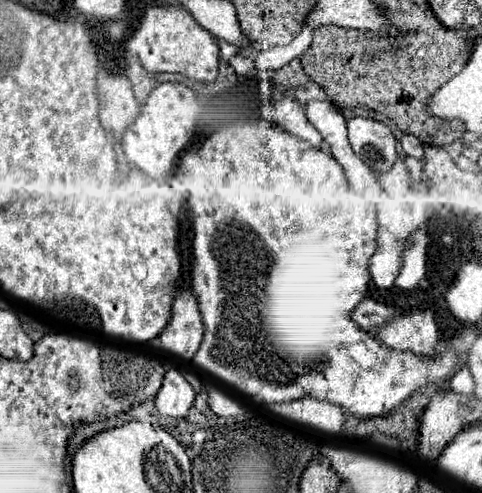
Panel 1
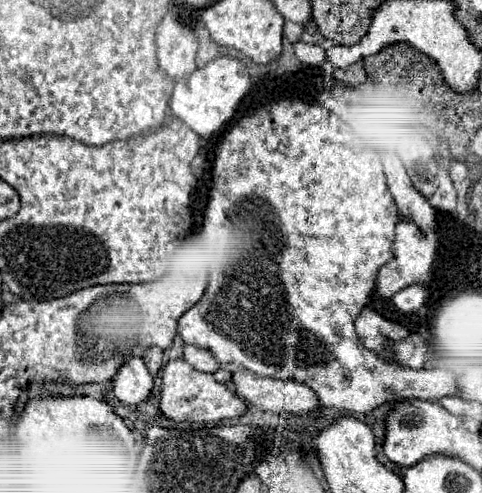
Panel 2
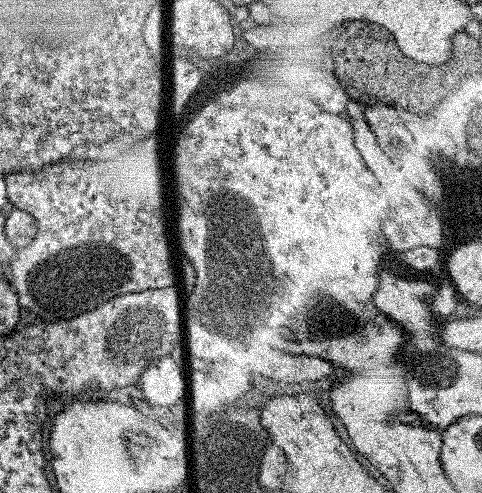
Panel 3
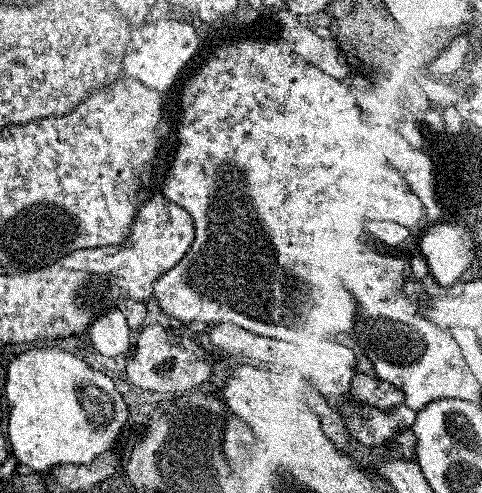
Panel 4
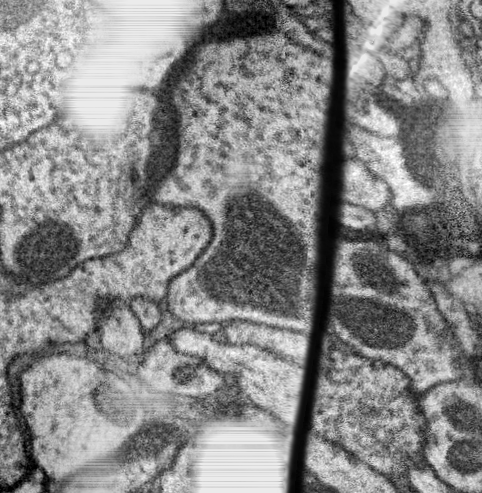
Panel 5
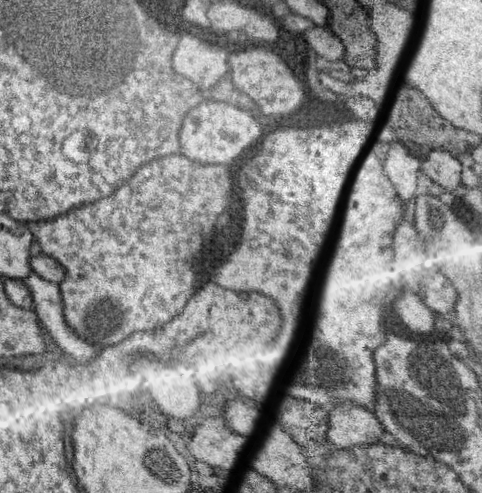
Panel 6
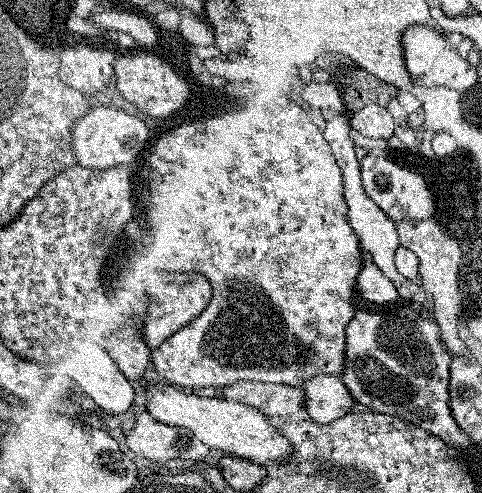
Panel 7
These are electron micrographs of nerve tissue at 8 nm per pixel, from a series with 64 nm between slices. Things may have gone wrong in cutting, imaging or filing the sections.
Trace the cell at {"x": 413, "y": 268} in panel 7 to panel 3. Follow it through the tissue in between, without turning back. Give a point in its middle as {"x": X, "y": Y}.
{"x": 416, "y": 223}

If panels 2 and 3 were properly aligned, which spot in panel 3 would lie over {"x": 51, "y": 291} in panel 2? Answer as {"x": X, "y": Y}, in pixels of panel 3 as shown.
{"x": 72, "y": 310}

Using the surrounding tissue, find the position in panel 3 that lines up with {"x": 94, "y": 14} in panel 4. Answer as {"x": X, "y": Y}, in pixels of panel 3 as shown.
{"x": 130, "y": 55}

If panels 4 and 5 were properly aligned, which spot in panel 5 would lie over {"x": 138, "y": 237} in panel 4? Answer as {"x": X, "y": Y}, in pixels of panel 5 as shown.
{"x": 149, "y": 244}

